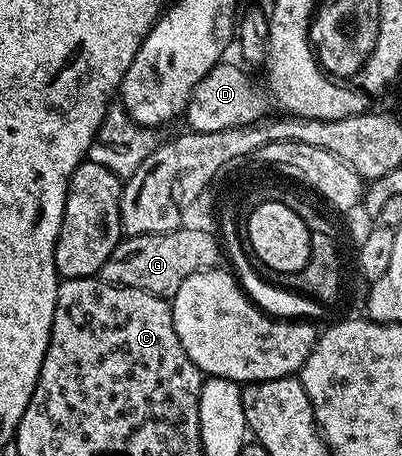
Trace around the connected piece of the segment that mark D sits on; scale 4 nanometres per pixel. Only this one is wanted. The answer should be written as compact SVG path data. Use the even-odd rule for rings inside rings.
M218 65L193 88L189 100L188 128L195 133L210 133L258 124L266 116L265 93L237 65ZM265 113L265 114L264 114Z

